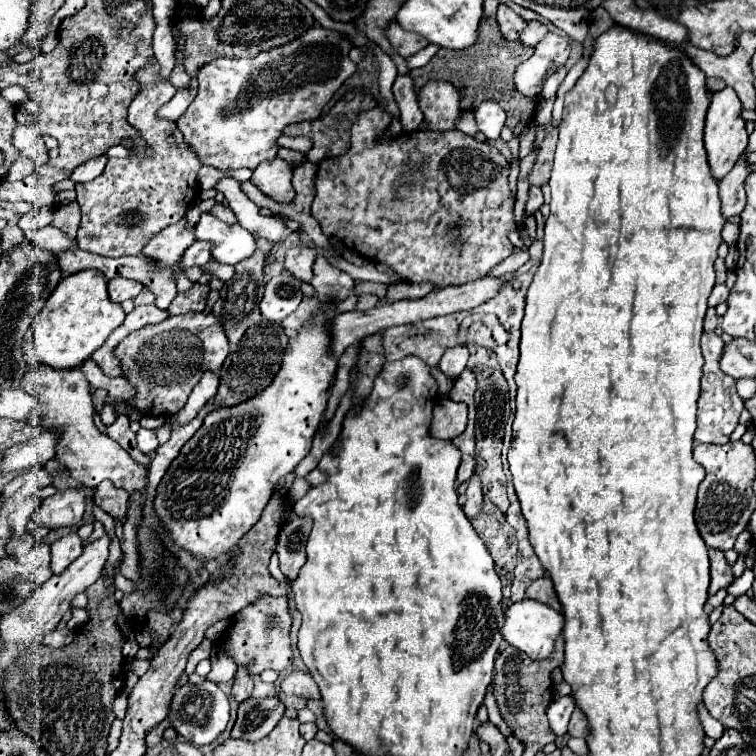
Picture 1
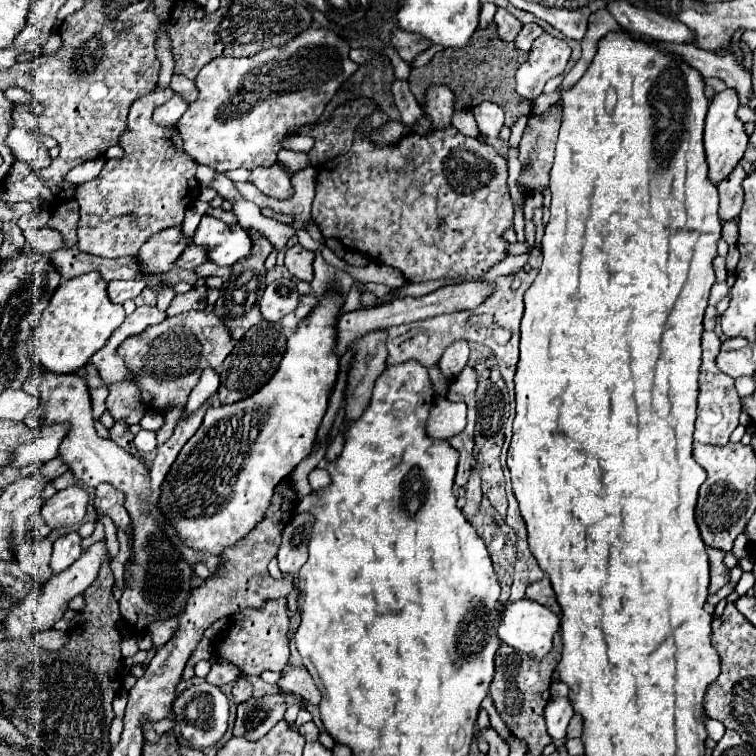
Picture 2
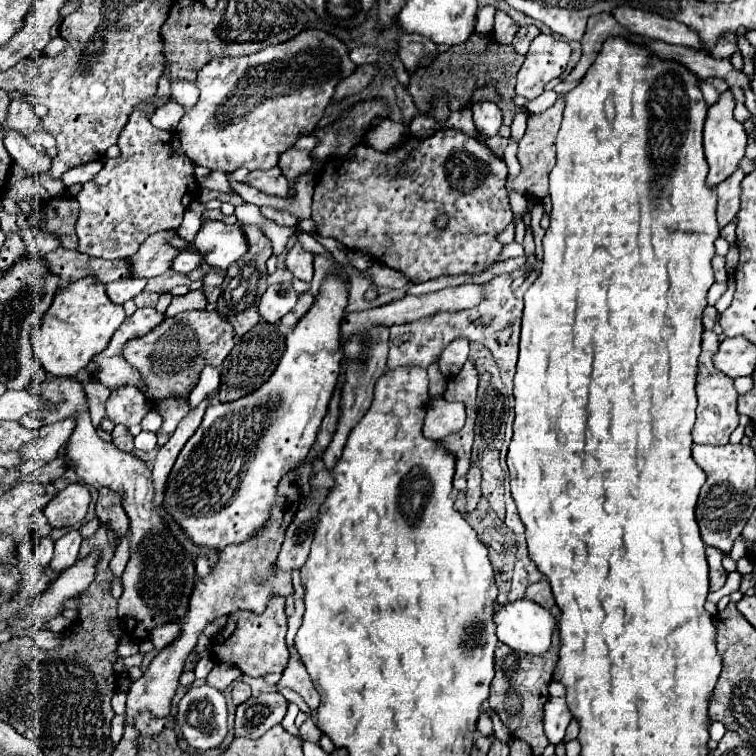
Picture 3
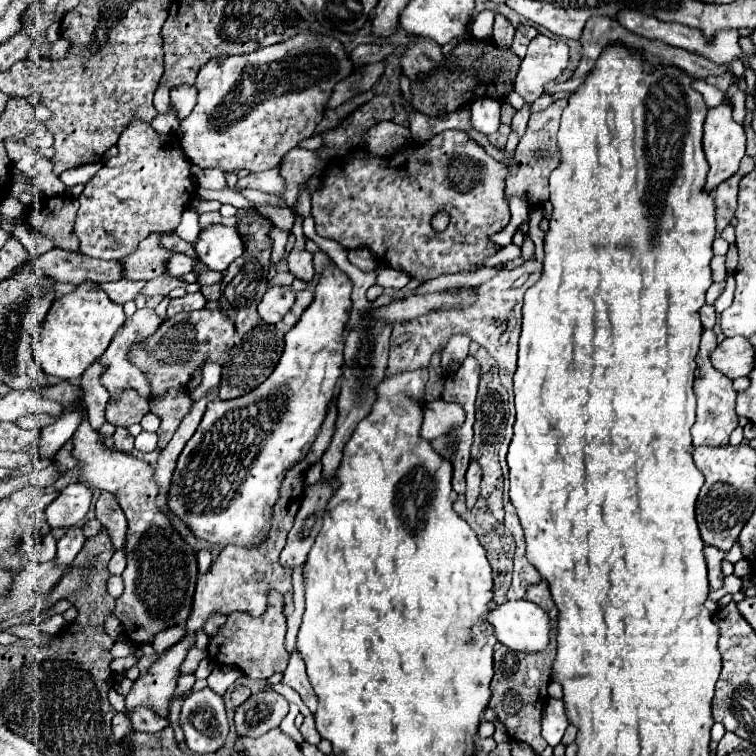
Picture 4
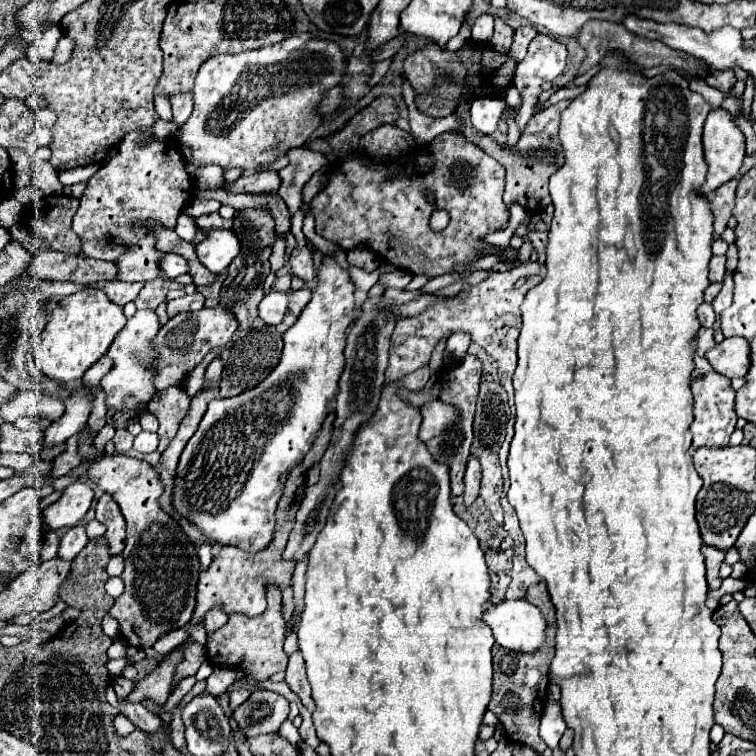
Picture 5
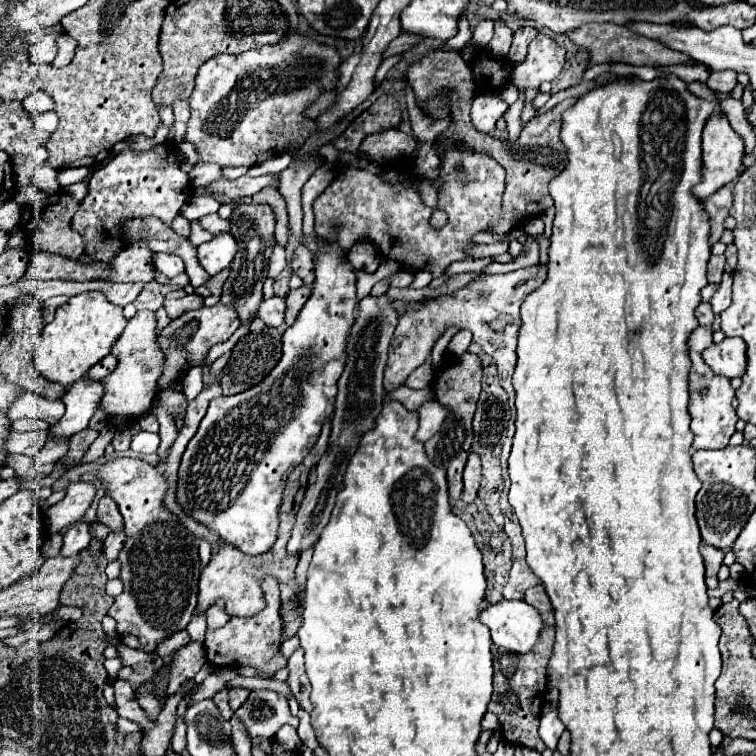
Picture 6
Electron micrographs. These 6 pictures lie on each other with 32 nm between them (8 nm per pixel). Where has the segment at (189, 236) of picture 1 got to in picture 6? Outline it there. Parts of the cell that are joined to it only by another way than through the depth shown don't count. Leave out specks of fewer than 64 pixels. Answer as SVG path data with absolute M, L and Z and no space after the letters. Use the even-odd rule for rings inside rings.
M146 242L126 246L112 262L112 282L150 282L154 280L154 252Z

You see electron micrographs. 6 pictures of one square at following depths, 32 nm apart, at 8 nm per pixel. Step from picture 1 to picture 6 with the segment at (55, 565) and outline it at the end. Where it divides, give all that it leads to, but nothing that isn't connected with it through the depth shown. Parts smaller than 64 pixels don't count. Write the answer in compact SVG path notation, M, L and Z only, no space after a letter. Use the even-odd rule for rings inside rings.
M78 522L74 526L68 528L68 532L64 534L64 544L60 554L70 558L70 554L78 554L80 550L84 550L90 544L90 534L88 534L88 522Z

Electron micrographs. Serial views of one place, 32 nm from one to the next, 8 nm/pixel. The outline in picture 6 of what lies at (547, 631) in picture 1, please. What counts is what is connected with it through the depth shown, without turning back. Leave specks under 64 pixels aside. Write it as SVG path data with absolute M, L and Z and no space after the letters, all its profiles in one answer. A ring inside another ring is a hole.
M500 600L480 612L482 624L492 632L496 646L510 652L530 652L544 628L542 616L524 600Z

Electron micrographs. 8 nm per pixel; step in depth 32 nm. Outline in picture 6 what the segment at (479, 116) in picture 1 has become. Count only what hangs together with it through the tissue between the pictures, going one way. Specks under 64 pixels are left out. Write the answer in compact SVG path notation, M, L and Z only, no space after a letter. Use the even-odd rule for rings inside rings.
M494 94L476 96L472 102L472 124L480 132L494 132L498 118L508 110L508 104Z

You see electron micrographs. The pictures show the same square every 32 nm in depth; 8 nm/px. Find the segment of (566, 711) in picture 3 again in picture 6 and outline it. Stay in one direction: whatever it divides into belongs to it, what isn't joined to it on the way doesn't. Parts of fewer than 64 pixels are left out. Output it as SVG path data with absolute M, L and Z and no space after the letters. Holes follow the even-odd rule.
M552 706L546 714L542 714L542 718L540 718L540 738L544 740L544 744L550 750L556 750L556 744L558 744L564 730L566 730L566 726L558 718L556 706Z

